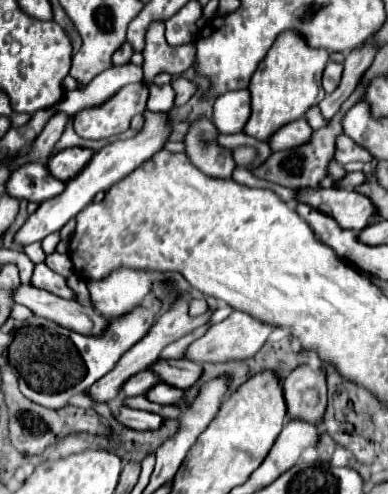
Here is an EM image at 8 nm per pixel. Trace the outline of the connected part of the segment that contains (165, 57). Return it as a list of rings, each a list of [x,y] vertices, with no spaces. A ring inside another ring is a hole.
[[[153,22],[145,36],[145,50],[143,50],[143,74],[145,82],[153,82],[153,78],[161,72],[171,76],[181,76],[189,70],[195,62],[195,46],[169,46],[165,42],[164,22]]]

